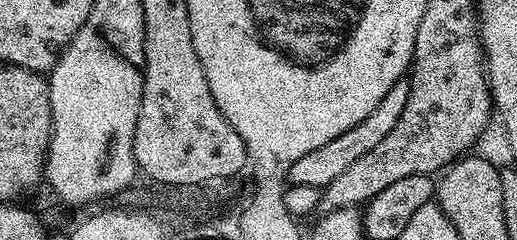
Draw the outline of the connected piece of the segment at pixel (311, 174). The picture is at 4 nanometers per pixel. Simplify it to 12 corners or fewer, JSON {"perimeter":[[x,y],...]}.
{"perimeter":[[408,77],[371,108],[367,120],[299,156],[288,185],[321,190],[395,128]]}

